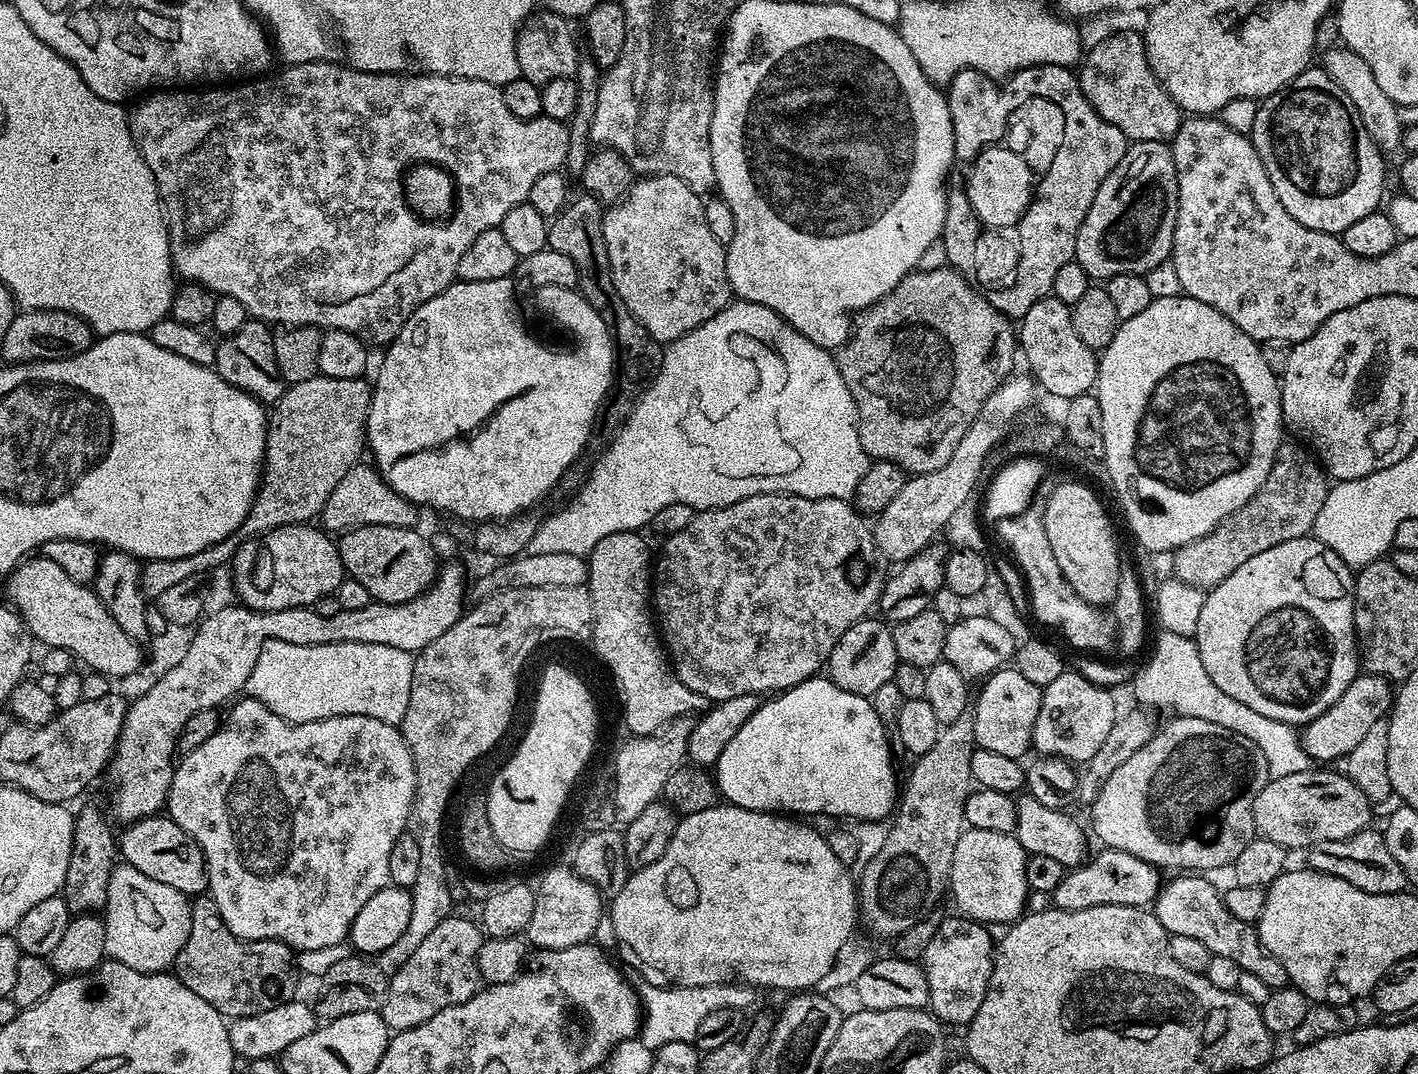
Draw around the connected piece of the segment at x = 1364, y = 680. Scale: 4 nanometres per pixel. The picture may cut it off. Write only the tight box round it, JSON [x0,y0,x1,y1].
[1302,674,1394,762]

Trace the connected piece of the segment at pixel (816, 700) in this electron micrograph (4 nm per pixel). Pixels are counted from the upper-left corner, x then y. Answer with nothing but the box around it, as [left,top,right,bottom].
[714,678,898,822]

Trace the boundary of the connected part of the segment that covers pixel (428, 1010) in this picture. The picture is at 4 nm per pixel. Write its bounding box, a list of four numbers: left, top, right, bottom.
[379,914,486,1033]

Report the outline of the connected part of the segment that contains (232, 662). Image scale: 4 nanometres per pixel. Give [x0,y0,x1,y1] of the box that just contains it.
[106,562,466,826]

